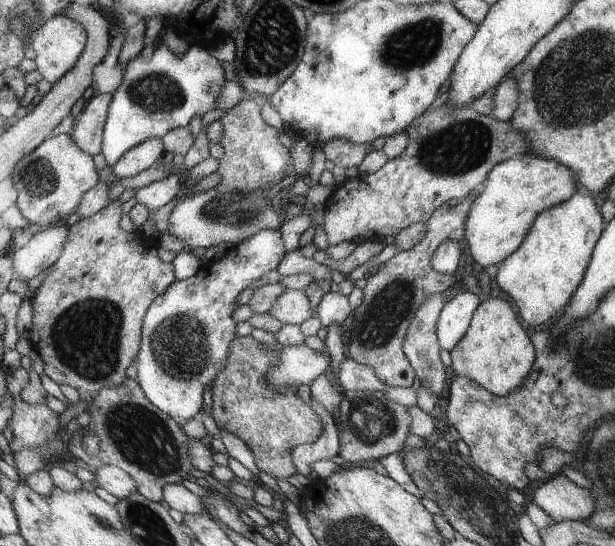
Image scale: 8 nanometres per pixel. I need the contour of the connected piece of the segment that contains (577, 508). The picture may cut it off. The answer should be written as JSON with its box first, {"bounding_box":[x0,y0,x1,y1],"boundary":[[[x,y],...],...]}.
{"bounding_box":[532,472,596,524],"boundary":[[[560,472],[554,478],[546,478],[546,482],[532,492],[532,504],[542,508],[554,520],[554,524],[576,520],[586,522],[596,510],[592,492],[570,482]]]}

